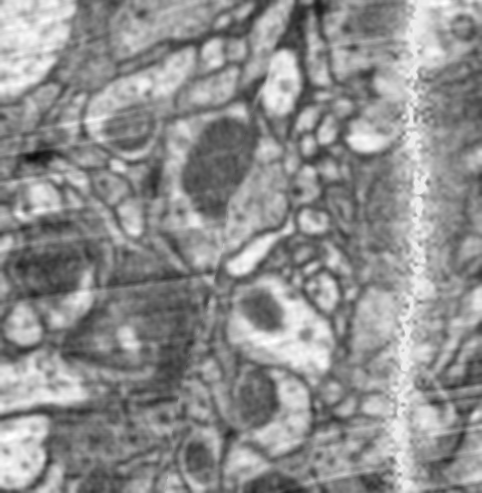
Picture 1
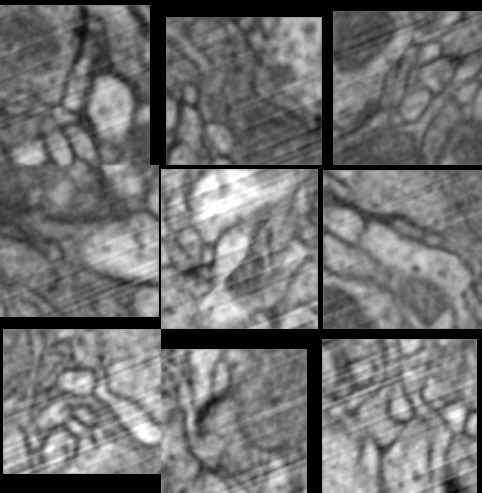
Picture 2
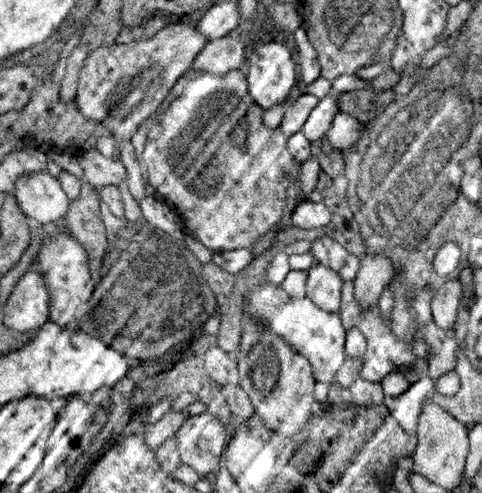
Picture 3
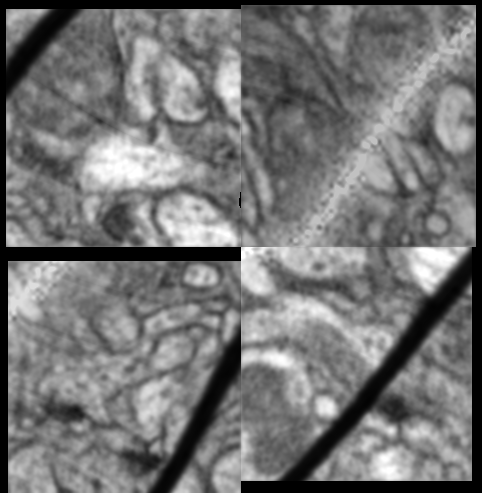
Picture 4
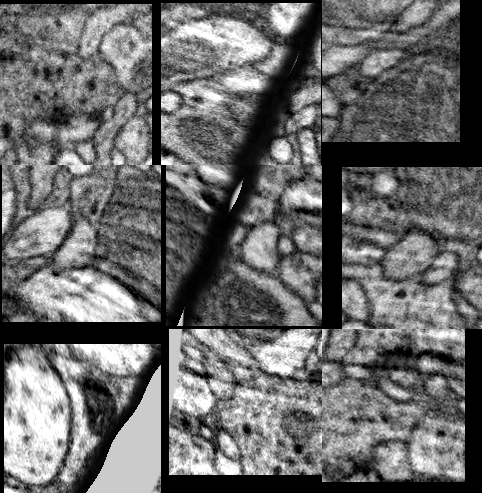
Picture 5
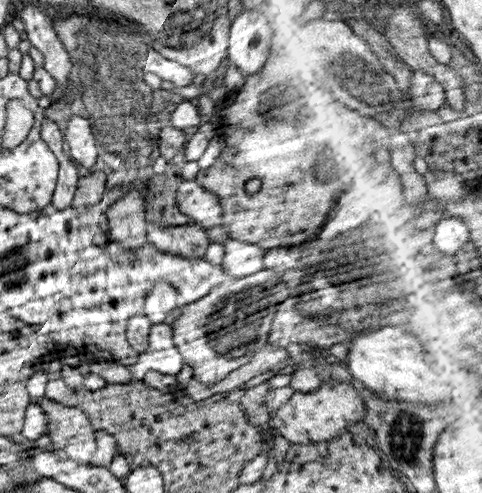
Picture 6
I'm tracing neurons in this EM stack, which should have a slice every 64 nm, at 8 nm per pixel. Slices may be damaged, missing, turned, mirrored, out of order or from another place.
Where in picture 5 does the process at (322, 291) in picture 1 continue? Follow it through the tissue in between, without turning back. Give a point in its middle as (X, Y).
(347, 295)

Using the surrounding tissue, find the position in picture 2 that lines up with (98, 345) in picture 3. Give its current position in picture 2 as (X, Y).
(91, 229)

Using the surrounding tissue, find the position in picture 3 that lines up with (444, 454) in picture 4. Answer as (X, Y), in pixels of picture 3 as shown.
(7, 181)

